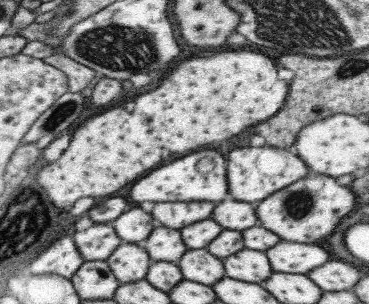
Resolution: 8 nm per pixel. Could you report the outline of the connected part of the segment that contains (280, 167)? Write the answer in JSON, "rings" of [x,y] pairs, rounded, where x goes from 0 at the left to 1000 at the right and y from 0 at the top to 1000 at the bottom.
{"rings":[[[650,484],[618,503],[612,516],[612,602],[618,602],[618,635],[640,661],[710,661],[732,635],[786,609],[794,595],[808,595],[840,563],[829,539],[794,497],[770,497],[764,487],[729,484]]]}

